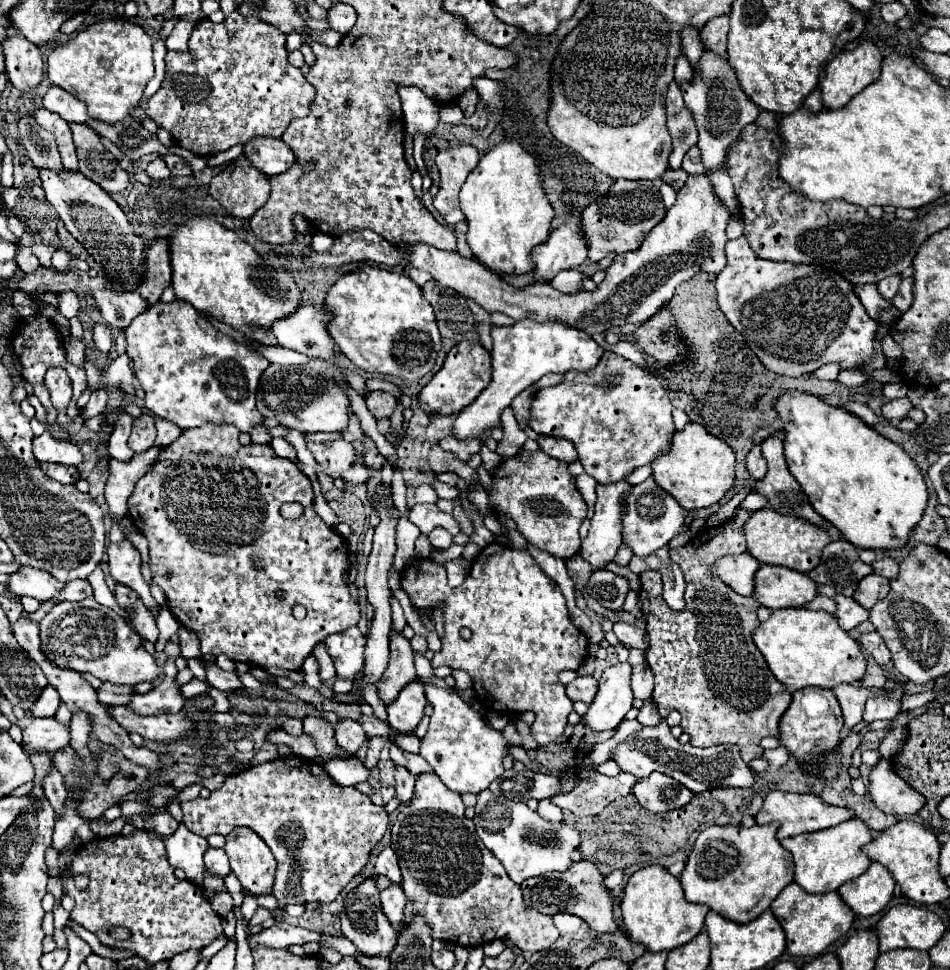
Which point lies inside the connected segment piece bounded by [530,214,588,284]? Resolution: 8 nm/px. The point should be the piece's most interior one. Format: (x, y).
(565, 249)

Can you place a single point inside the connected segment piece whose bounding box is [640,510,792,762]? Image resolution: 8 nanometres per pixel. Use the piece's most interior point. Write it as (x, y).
(706, 666)

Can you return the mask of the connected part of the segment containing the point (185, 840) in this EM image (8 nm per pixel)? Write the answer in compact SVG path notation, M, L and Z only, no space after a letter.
M184 824L170 836L162 836L162 842L168 852L168 860L174 868L182 868L188 880L202 884L204 880L204 862L202 856L208 848L206 838L190 832Z

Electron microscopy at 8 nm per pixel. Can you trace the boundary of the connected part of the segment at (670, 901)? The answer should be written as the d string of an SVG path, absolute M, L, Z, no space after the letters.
M652 864L642 870L636 870L626 888L622 898L622 916L624 928L630 940L642 944L648 952L662 952L674 950L688 944L698 932L704 928L704 918L708 914L706 906L696 906L684 900L684 892L680 880L666 872L666 868Z

